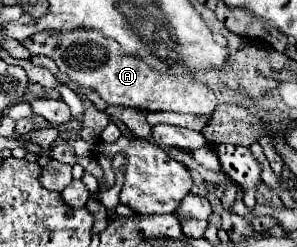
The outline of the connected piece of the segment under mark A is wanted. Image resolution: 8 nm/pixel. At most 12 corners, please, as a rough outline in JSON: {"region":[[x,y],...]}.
{"region":[[100,30],[22,42],[112,106],[210,116],[212,88],[166,76]]}

